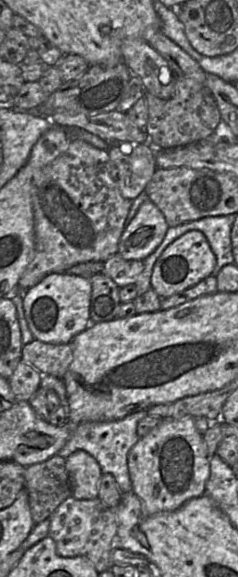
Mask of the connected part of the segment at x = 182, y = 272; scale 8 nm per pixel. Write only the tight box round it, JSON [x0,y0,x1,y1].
[151,230,216,298]

